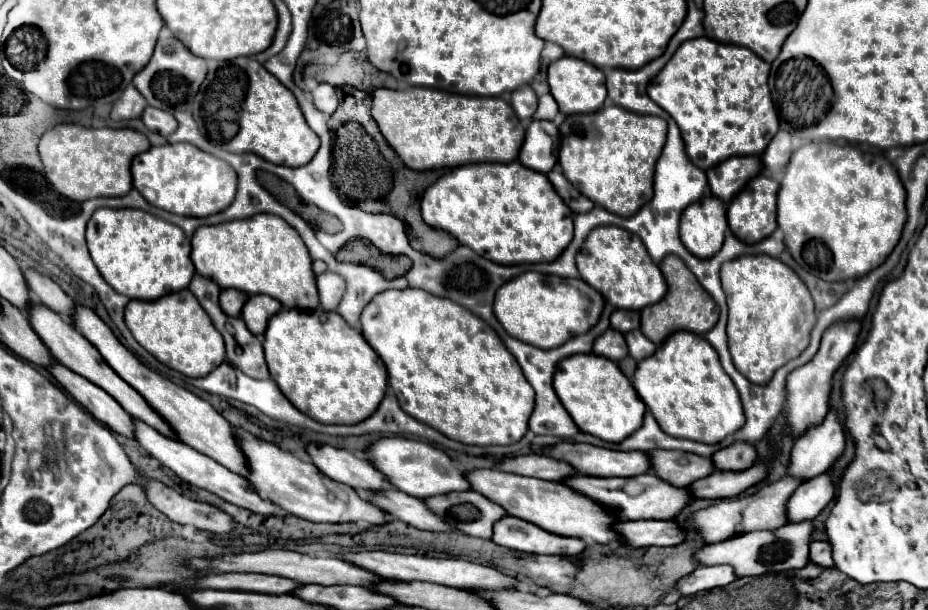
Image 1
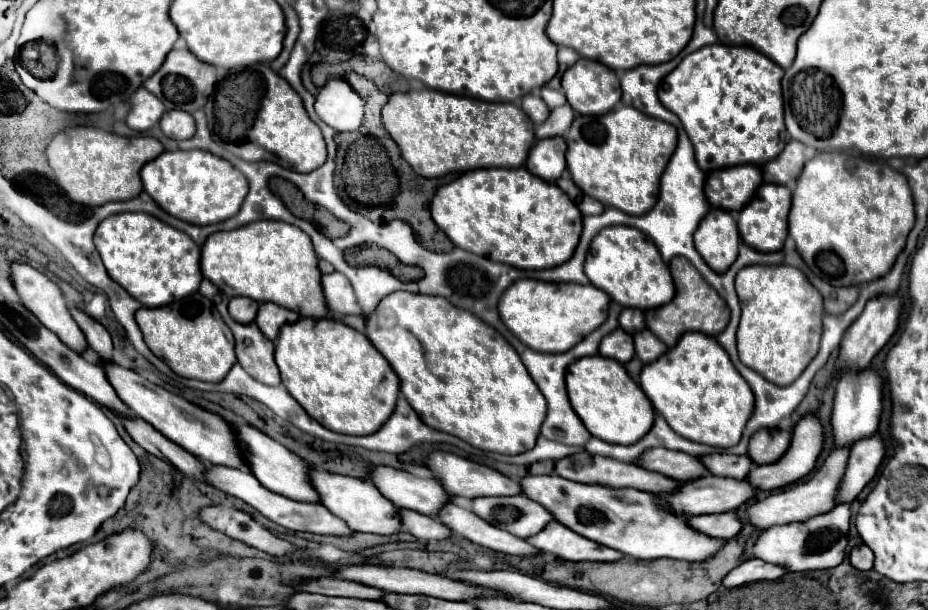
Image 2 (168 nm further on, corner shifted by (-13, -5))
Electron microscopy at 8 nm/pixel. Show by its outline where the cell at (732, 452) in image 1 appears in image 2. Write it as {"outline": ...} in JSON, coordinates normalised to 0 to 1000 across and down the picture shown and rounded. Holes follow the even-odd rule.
{"outline":[[[820,707],[814,710],[807,723],[805,746],[814,762],[824,762],[837,756],[850,733],[850,707]]]}

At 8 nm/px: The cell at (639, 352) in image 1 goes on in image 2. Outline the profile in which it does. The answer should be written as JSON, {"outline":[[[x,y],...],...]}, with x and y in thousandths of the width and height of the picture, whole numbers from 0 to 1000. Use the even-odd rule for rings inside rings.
{"outline":[[[693,539],[691,546],[684,546],[682,552],[684,552],[684,582],[693,595],[702,595],[719,575],[719,566],[710,559],[699,539]]]}

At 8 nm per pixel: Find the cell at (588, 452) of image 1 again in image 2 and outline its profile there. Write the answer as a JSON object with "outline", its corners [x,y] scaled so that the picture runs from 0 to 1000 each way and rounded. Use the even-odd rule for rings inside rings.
{"outline":[[[697,736],[686,756],[691,769],[712,775],[727,789],[745,789],[760,775],[760,766],[755,762],[753,749],[745,749],[740,743],[727,743],[721,736]]]}

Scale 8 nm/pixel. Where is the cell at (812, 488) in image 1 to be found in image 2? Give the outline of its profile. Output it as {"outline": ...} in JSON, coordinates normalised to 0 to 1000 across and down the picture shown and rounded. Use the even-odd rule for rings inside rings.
{"outline":[[[941,713],[936,716],[936,723],[926,723],[923,730],[919,730],[911,779],[902,802],[900,828],[917,825],[928,808],[928,802],[943,782],[952,749],[954,749],[954,733],[947,713]]]}

